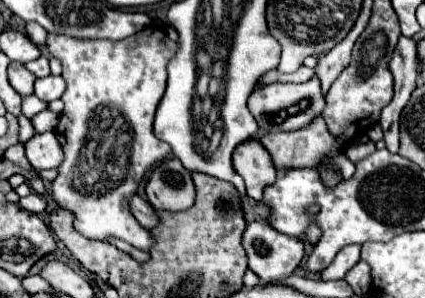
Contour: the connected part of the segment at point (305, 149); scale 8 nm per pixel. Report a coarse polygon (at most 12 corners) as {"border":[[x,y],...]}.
{"border":[[322,116],[260,142],[278,170],[314,166],[330,152]]}

